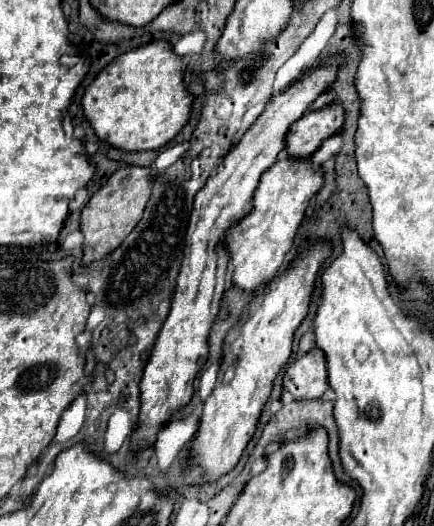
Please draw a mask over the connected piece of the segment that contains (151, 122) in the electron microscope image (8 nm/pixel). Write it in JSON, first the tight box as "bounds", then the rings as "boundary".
{"bounds":[82,40,192,152],"boundary":[[[156,40],[156,42],[136,48],[132,52],[120,54],[108,66],[104,66],[100,70],[100,74],[96,76],[96,80],[86,88],[86,94],[82,98],[84,114],[90,122],[90,126],[94,128],[94,132],[98,134],[98,138],[108,142],[114,148],[122,148],[122,150],[130,150],[130,152],[156,150],[156,148],[164,146],[166,142],[170,142],[188,122],[190,112],[192,112],[192,94],[188,92],[188,88],[184,84],[182,70],[184,70],[182,56],[174,54],[170,42],[166,42],[166,40]]]}

